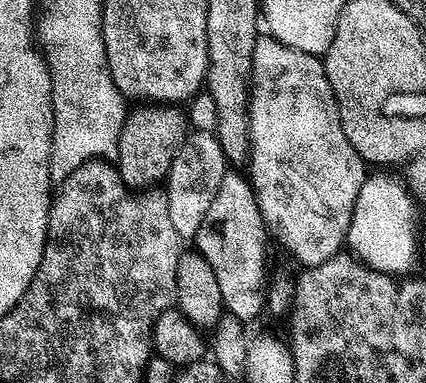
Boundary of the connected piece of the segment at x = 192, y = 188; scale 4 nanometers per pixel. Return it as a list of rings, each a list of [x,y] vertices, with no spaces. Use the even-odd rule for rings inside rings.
[[[192,130],[188,134],[177,157],[173,157],[173,165],[165,180],[169,217],[173,220],[173,229],[177,229],[180,240],[194,240],[195,234],[201,229],[201,221],[205,221],[205,213],[209,213],[209,204],[213,197],[217,197],[221,177],[225,177],[228,169],[225,153],[212,132]]]

